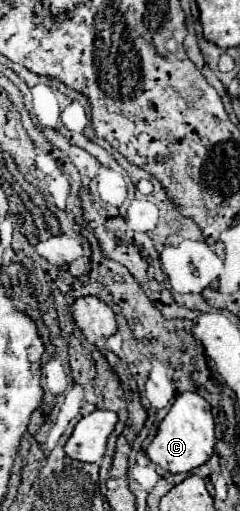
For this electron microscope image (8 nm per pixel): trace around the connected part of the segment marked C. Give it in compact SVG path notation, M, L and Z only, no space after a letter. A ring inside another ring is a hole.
M184 392L176 398L168 414L160 420L158 430L152 438L152 442L146 448L146 456L158 464L160 468L172 472L172 474L188 474L196 466L204 464L212 452L214 452L214 418L210 412L210 404L196 392Z

